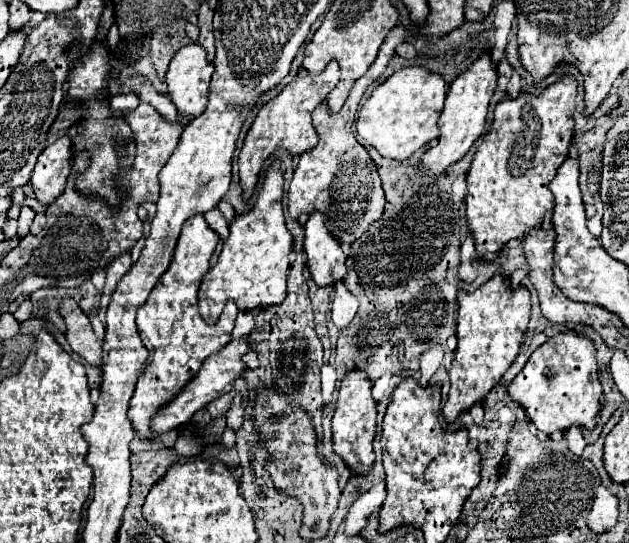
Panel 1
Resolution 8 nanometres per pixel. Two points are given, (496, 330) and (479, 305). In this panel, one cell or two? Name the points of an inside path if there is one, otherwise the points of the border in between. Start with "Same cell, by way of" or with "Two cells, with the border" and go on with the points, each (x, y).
Same cell, by way of (496, 323)

